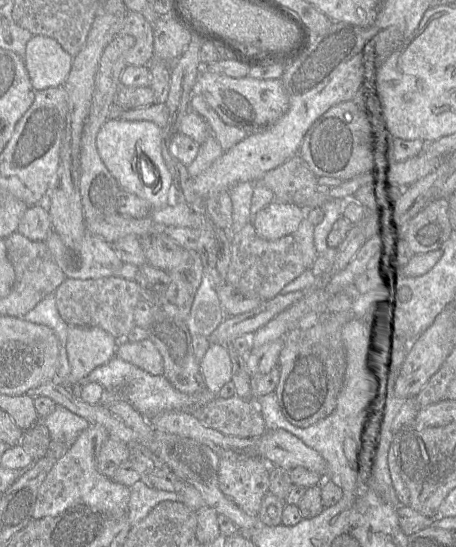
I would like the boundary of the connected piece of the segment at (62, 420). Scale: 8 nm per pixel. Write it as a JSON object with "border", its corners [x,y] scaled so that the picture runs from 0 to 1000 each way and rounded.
{"border":[[[132,740],[88,766],[88,771],[107,784],[112,804],[138,810],[147,817],[158,815],[175,792],[197,779],[186,764]]]}

